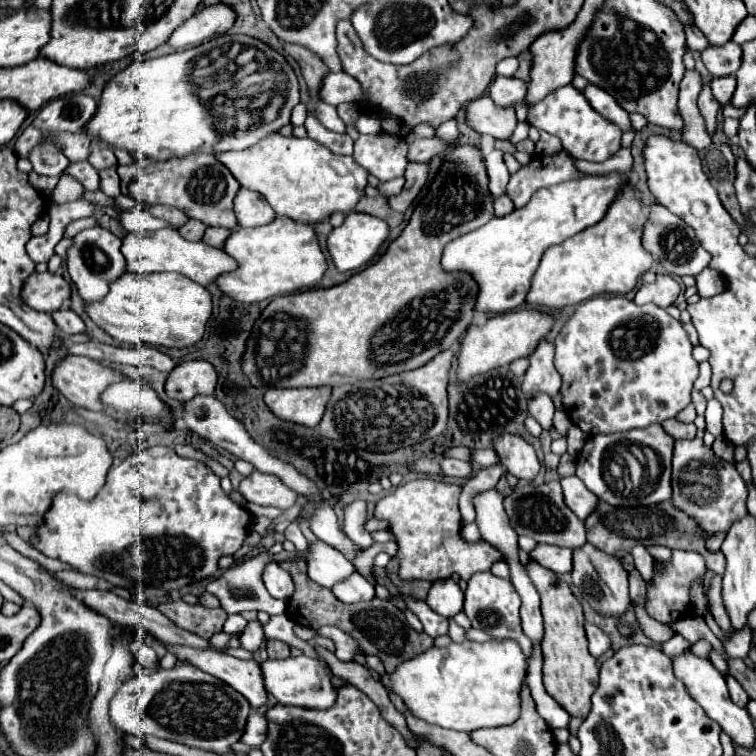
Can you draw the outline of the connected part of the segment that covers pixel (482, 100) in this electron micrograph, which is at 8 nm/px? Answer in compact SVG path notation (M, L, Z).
M480 96L466 106L466 124L480 136L510 138L516 128L514 108L498 108L488 96Z

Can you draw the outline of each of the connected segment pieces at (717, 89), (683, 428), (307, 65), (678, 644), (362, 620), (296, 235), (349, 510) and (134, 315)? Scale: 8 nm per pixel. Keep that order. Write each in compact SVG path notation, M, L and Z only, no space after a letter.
M722 76L722 78L714 78L710 82L710 88L712 88L712 94L714 98L724 106L730 102L734 90L736 90L736 76Z
M670 418L670 420L666 420L666 422L662 422L662 428L674 438L674 440L678 440L678 438L694 438L696 436L696 426L694 424L684 424L684 422L678 422L676 418Z
M282 42L282 48L296 60L296 64L300 66L302 70L302 76L308 84L308 90L310 90L310 96L316 96L318 90L320 90L320 84L322 84L322 78L330 72L328 66L316 58L314 52L306 50L306 48L300 48L296 44L286 44Z
M674 634L668 642L662 644L662 650L664 650L664 654L674 656L674 654L680 654L680 652L688 650L690 646L692 646L692 642L688 642L688 640L683 638L680 634Z
M300 558L284 560L280 562L280 568L284 568L294 580L294 594L290 596L286 606L288 618L292 618L300 626L310 626L314 630L318 630L320 626L340 628L342 632L350 634L364 648L366 654L378 656L384 662L386 672L392 674L398 668L398 664L432 648L432 638L424 632L416 634L408 626L404 614L394 604L380 598L372 598L370 602L358 602L358 604L338 602L338 598L334 598L334 594L328 588L318 586L316 582L310 582L310 578L306 576L306 564Z
M274 218L270 224L258 228L238 228L238 232L228 236L222 248L230 258L236 258L238 268L228 274L220 274L220 278L216 278L216 286L222 294L242 304L310 290L320 282L328 268L312 226L290 218Z
M356 500L354 504L344 506L344 532L348 538L352 538L358 546L364 548L372 546L372 538L364 530L367 518L367 504L364 500Z
M124 272L120 278L110 282L110 292L100 302L84 304L84 310L96 326L118 342L188 348L204 336L206 322L212 314L212 298L204 286L178 272Z

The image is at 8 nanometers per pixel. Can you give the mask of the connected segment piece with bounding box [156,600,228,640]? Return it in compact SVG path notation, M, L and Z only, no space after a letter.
M170 600L156 606L164 616L168 616L176 626L198 634L200 638L212 638L216 632L222 630L224 620L228 614L222 608L204 608L200 604L186 604L182 600Z

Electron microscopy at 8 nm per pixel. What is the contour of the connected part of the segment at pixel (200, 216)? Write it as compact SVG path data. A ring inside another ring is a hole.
M144 154L132 156L136 160L134 164L118 166L122 194L134 196L144 206L174 206L188 218L200 220L206 226L220 226L230 232L238 228L238 220L234 216L234 196L240 190L240 184L214 154L190 154L186 158L170 158L166 162L154 162Z

